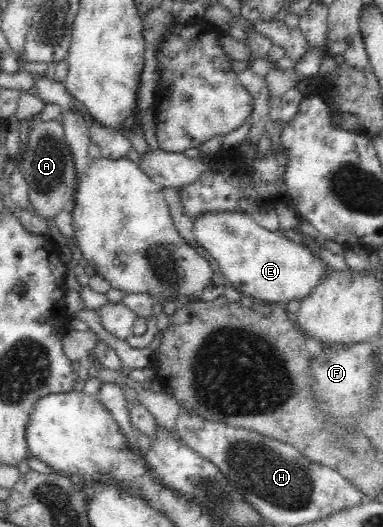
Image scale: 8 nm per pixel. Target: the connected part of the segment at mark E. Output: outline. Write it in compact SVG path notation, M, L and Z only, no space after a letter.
M224 210L221 212L202 212L194 217L194 243L205 249L218 264L228 286L234 287L241 294L248 295L267 303L290 301L290 299L304 299L314 289L320 276L325 272L324 263L314 250L306 250L284 237L278 231L268 231L257 225L251 215L238 210Z

